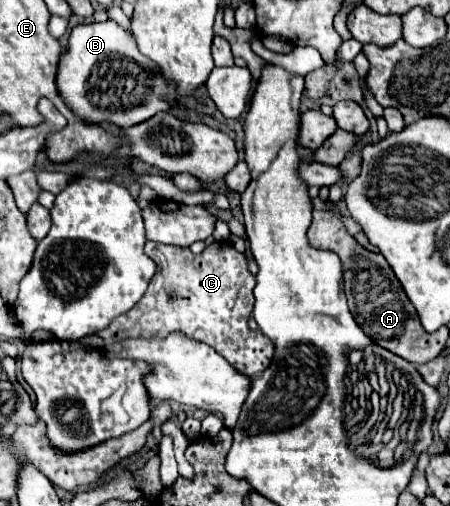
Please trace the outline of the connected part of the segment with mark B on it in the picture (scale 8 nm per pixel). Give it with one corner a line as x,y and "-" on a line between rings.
110,19
104,23
82,23
72,29
68,37
68,47
58,63
56,87
58,95
68,105
68,109
72,109
78,119
94,125
108,121
118,127
132,127
150,119
158,111
170,111
172,105
166,101
166,97
176,99
176,85
166,81
162,71
158,71
158,65
154,65
146,55
138,51
134,33
122,29
118,23

